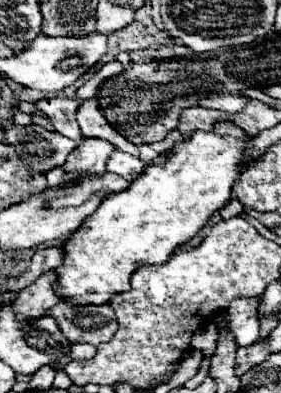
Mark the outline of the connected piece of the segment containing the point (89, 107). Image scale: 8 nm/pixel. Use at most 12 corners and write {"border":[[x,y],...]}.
{"border":[[96,100],[78,108],[84,136],[112,142],[118,150],[138,156],[136,144],[120,136],[98,110]]}

